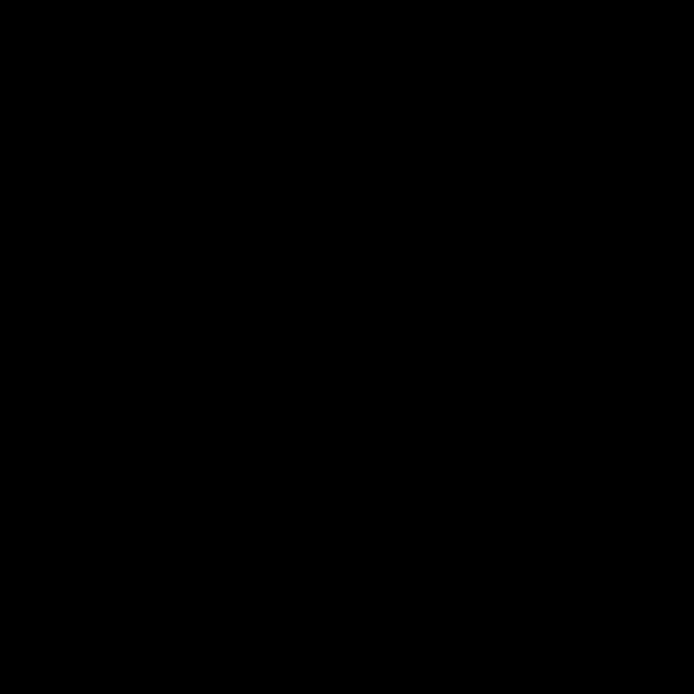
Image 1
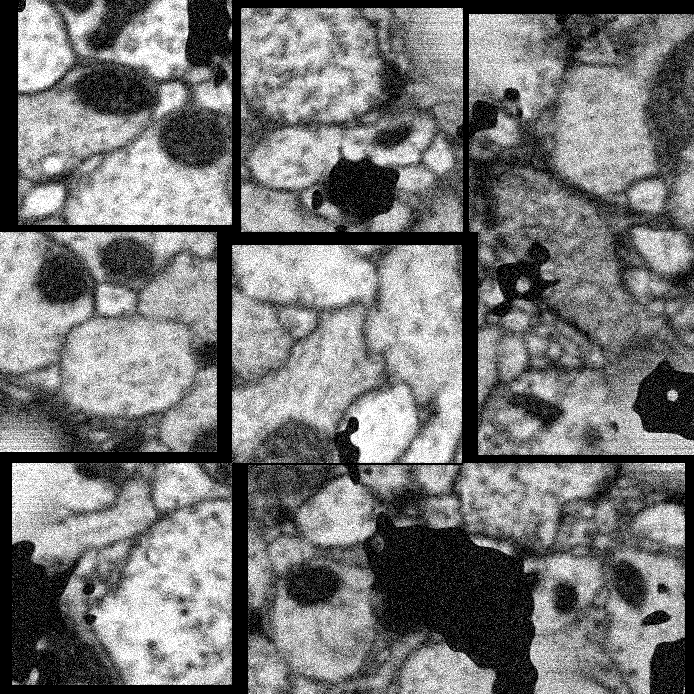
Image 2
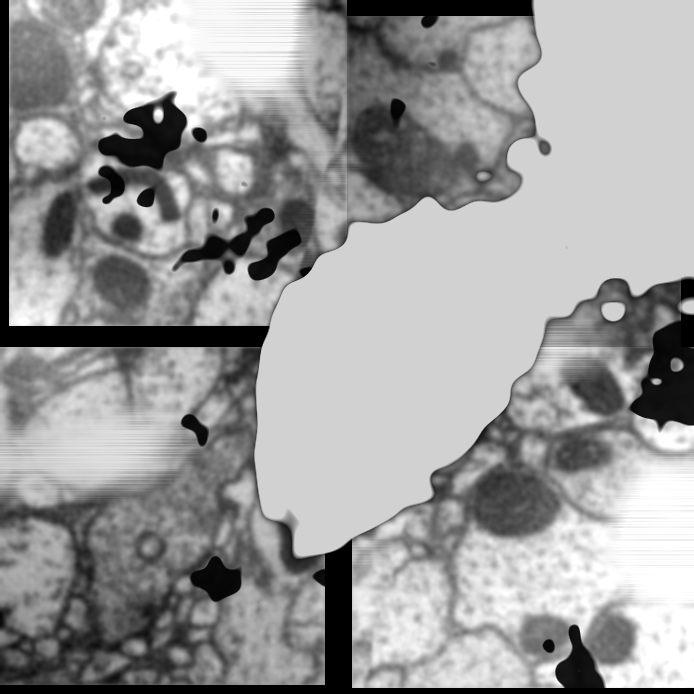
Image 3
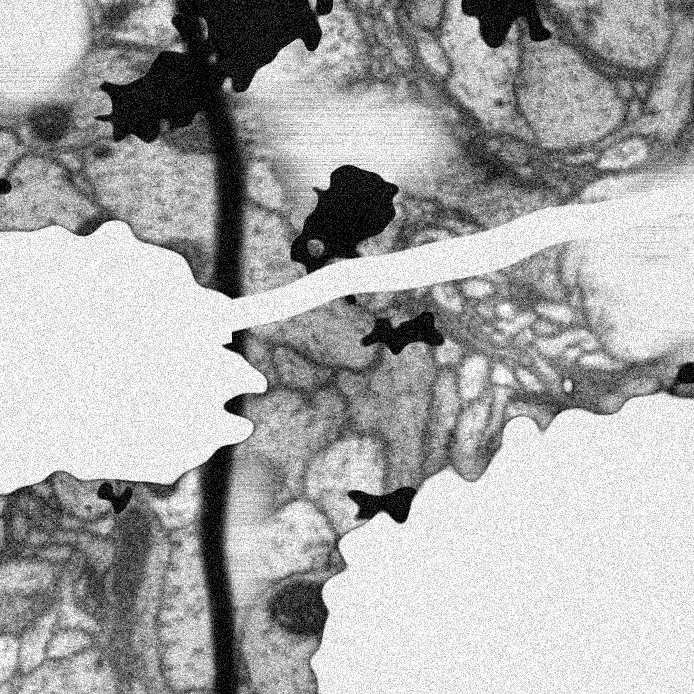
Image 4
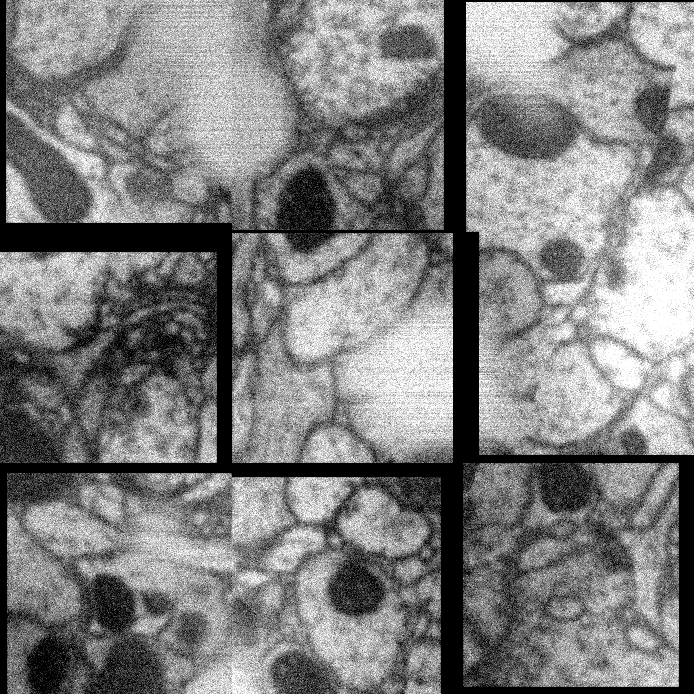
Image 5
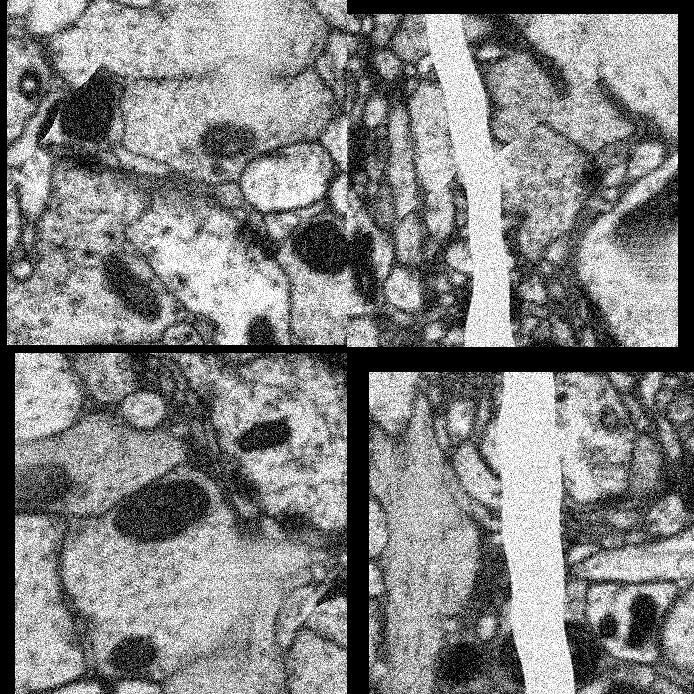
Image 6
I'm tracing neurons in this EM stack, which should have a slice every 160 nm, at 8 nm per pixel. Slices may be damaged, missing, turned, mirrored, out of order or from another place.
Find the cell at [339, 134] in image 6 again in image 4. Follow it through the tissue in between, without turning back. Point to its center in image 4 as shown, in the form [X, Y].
[347, 480]

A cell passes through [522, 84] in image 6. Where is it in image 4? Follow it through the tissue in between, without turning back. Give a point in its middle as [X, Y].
[570, 106]

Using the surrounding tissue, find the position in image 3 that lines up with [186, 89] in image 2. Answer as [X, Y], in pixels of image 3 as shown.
[524, 455]

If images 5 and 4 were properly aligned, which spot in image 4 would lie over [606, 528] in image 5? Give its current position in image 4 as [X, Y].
[94, 527]

